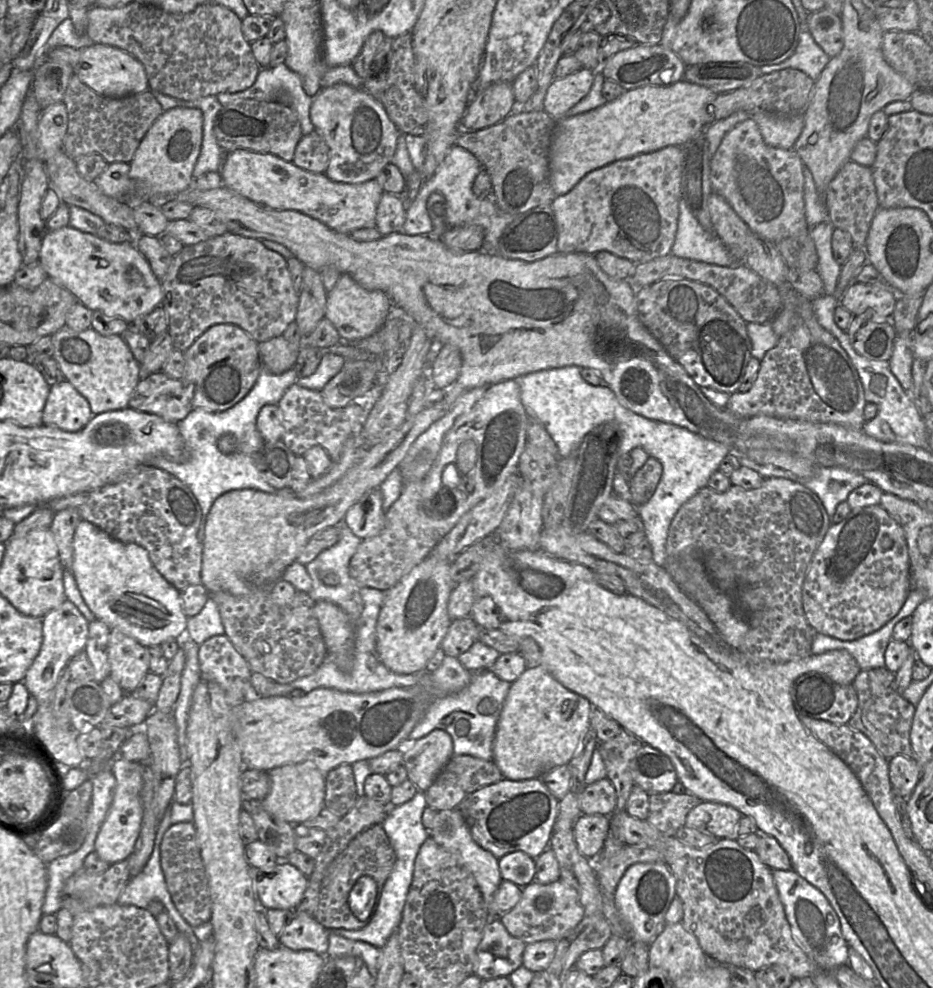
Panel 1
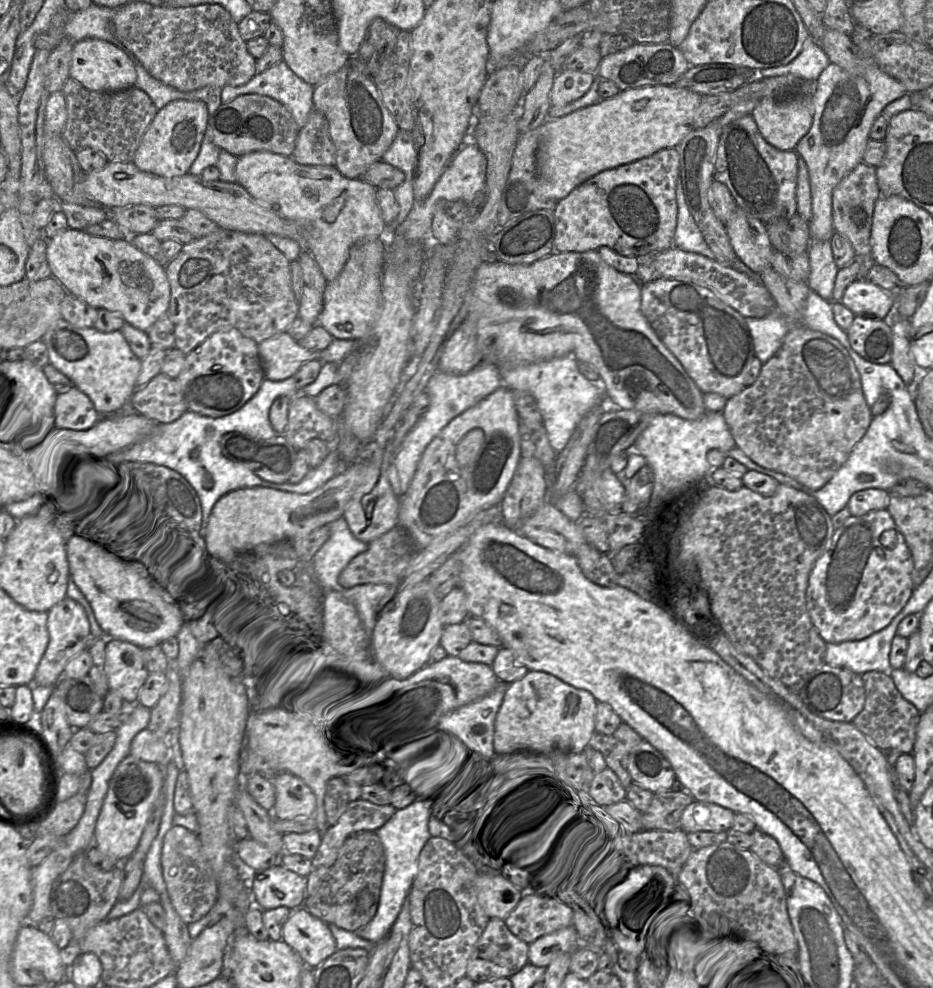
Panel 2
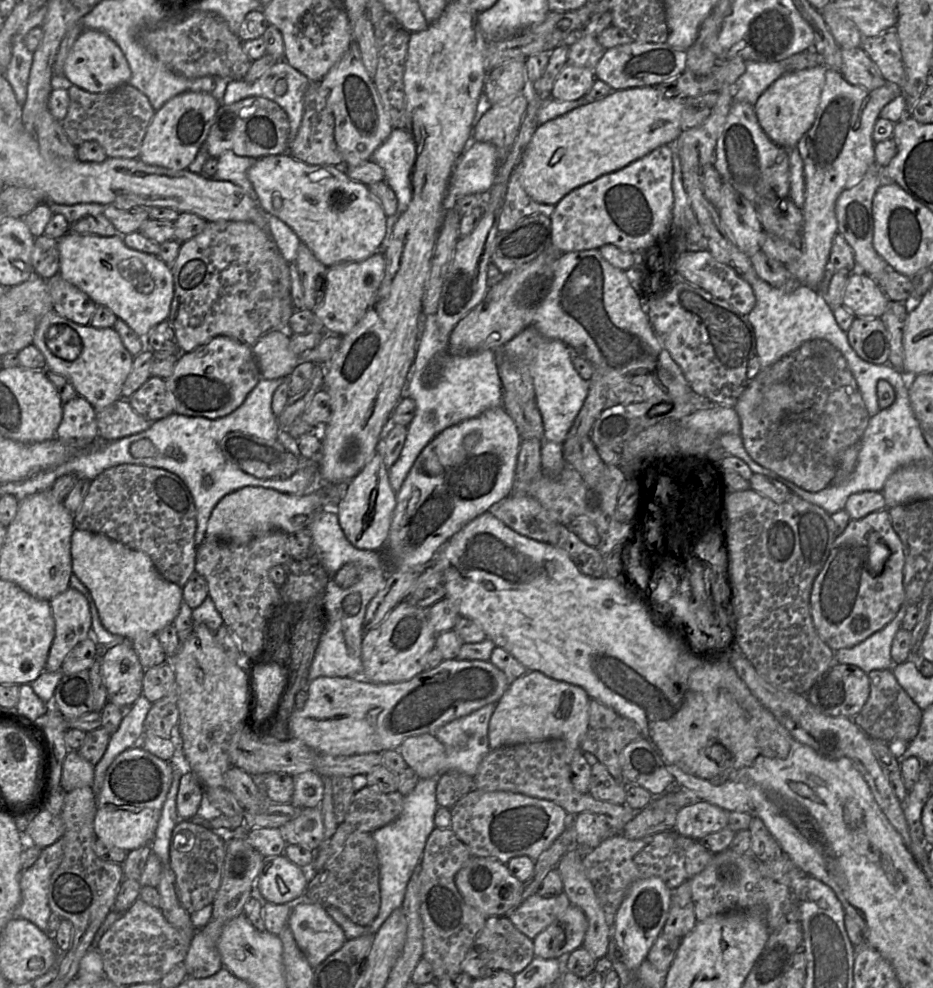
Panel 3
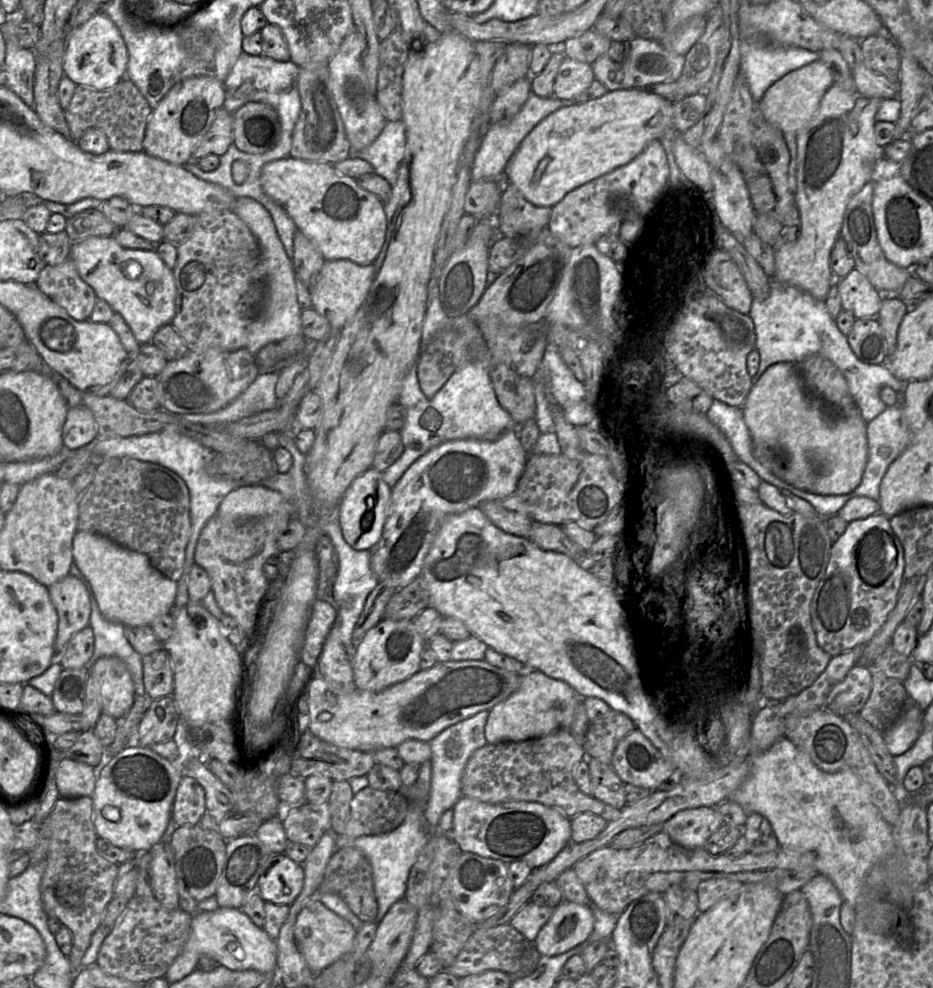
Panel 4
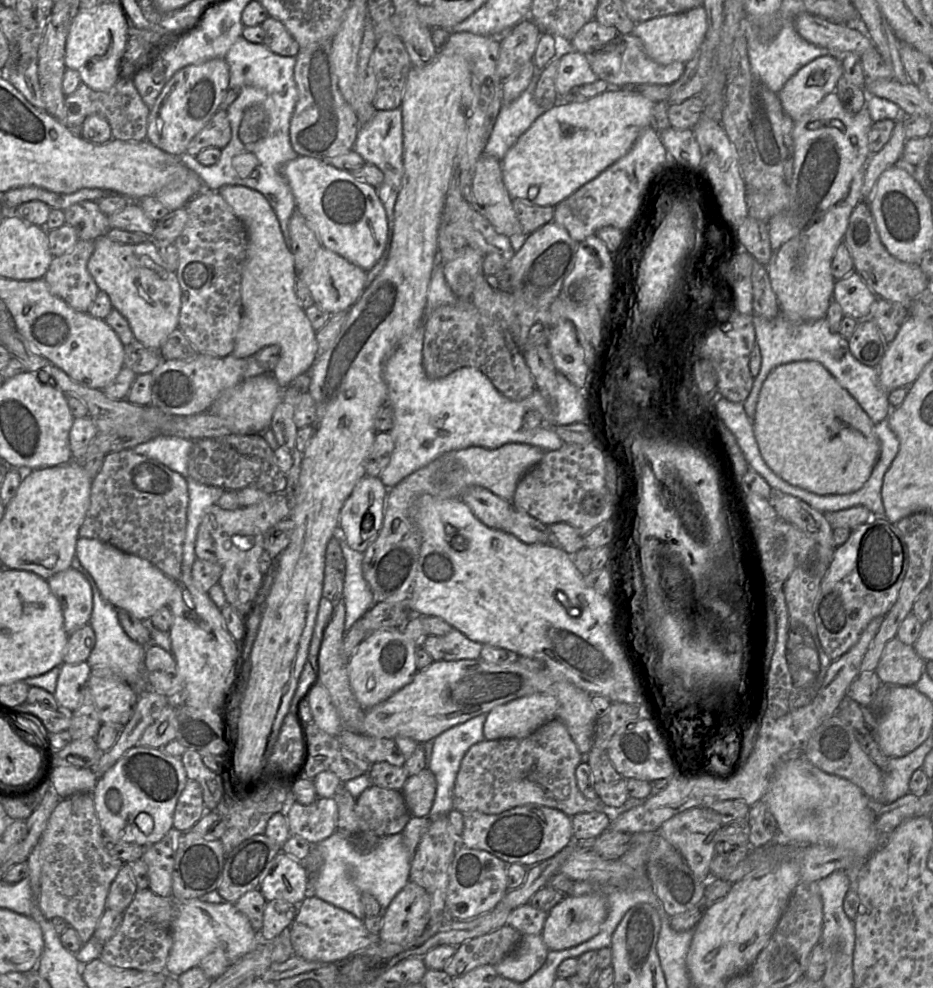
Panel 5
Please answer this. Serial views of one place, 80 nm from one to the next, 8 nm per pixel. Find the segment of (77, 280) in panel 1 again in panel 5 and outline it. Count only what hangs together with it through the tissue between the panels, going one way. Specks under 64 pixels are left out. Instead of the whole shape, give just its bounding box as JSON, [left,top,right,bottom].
[87,237,182,351]

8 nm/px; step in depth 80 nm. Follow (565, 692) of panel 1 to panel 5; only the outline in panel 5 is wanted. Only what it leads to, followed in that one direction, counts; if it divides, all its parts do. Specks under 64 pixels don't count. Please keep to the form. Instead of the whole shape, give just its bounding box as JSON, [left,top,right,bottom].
[484,693,557,740]

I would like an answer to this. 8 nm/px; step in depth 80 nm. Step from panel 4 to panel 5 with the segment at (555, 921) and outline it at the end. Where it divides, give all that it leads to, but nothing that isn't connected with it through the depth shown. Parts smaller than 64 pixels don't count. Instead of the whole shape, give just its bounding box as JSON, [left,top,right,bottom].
[541,893,607,950]

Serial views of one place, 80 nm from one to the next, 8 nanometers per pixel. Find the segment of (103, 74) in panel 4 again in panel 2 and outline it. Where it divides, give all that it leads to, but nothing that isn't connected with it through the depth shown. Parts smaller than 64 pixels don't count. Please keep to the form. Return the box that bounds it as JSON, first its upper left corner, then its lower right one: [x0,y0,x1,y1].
[69,39,135,92]

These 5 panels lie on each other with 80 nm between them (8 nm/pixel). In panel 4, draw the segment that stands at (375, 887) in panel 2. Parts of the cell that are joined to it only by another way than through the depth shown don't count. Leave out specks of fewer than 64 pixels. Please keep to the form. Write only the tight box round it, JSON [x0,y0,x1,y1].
[317,846,378,922]

